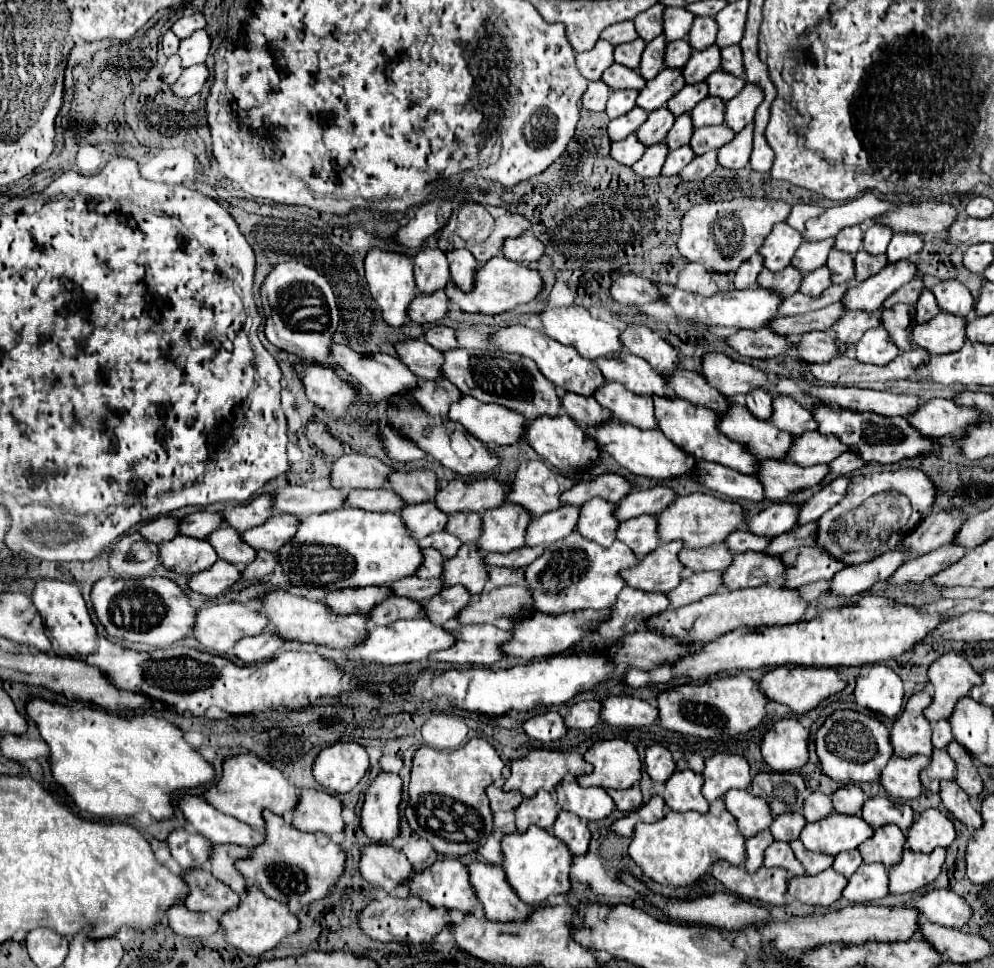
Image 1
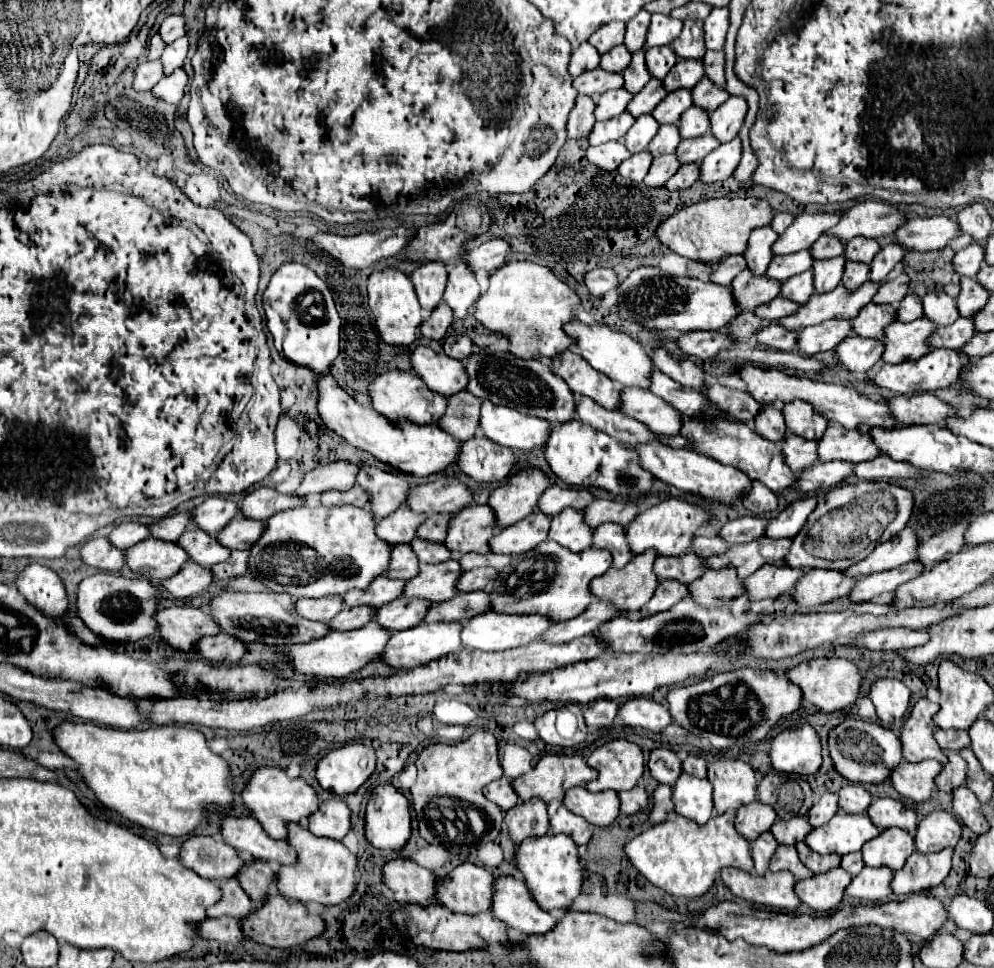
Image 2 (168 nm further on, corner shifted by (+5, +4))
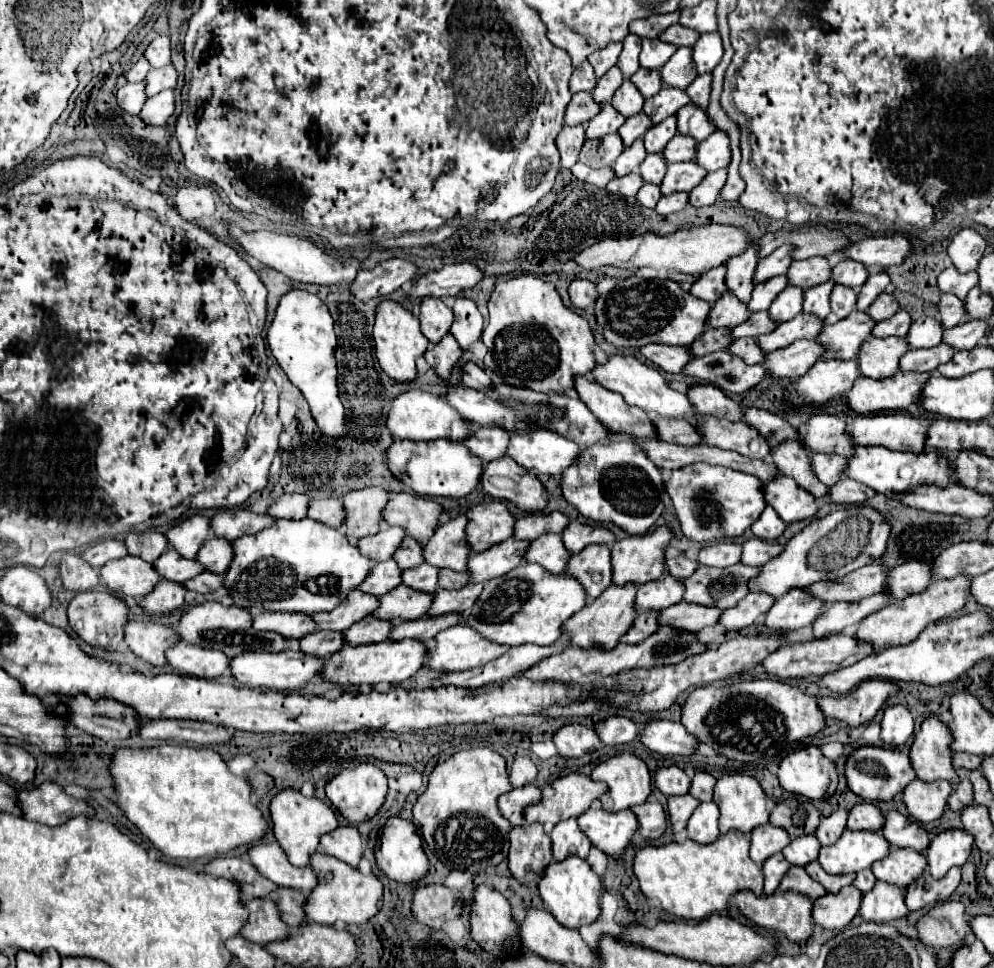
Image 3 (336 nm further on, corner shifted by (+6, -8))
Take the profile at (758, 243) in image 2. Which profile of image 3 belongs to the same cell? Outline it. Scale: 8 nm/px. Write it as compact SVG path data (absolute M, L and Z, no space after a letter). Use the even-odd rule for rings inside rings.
M747 249L745 253L731 257L731 261L725 263L727 267L727 275L725 275L725 285L727 291L731 291L741 303L747 303L751 299L751 291L753 291L753 273L755 273L755 265L757 265L759 257L755 253L755 249Z

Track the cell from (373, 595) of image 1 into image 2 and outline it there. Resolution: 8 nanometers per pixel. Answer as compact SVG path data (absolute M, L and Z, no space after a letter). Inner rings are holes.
M300 597L296 599L296 609L302 617L306 615L318 615L318 617L306 617L306 619L312 619L312 621L324 621L324 623L330 623L328 615L336 615L344 609L344 599L342 597L320 597L320 599L306 599L306 597Z

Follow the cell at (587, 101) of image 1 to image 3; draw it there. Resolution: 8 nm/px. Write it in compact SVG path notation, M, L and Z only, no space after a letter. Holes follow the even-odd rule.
M577 125L577 127L571 127L571 129L563 129L557 139L555 139L555 145L561 153L561 169L571 169L575 163L577 163L577 157L579 157L579 151L585 143L585 129L583 125Z

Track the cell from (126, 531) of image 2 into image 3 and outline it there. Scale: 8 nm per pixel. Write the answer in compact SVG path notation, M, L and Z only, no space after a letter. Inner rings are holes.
M107 539L107 541L101 541L101 543L85 549L81 553L81 557L89 565L93 565L93 567L101 567L103 563L107 563L111 559L123 559L123 557L127 557L127 547L123 545L123 541Z

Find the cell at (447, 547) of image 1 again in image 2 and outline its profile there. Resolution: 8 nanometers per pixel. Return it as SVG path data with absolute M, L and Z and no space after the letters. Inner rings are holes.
M414 537L410 545L412 545L412 549L416 549L416 555L420 557L422 563L440 563L440 561L448 561L452 557L452 553L442 543L432 543L432 541Z

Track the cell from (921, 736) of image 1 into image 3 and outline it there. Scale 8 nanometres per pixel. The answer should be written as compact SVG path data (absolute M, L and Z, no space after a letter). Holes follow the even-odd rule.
M927 717L921 725L921 731L915 735L915 741L911 745L911 765L917 773L919 779L931 783L931 781L937 781L937 779L945 779L953 785L959 783L959 777L953 769L953 751L951 751L951 745L953 743L953 735L949 731L949 727L945 723L941 723L937 717Z

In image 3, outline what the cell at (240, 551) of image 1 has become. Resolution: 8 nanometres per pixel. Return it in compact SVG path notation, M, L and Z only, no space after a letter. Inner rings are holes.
M173 549L165 551L155 563L153 569L167 581L175 581L175 583L183 583L199 573L203 573L203 569L199 569L199 565L195 565L195 559L185 559L179 557L179 553L175 553Z

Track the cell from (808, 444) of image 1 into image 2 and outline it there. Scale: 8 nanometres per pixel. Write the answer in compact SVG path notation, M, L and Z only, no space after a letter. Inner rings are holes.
M836 421L828 423L828 429L824 431L824 437L816 441L818 443L818 461L870 461L872 457L878 457L880 451L872 443L872 437L868 433L862 433L858 429L850 431L842 425L836 425Z

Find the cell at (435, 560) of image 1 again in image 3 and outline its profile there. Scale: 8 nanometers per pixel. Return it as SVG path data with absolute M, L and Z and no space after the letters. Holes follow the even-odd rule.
M389 559L389 561L373 565L371 571L369 571L369 575L367 575L367 579L359 585L359 589L363 593L381 597L387 591L395 589L399 583L401 583L401 571L399 571L397 563L393 559Z

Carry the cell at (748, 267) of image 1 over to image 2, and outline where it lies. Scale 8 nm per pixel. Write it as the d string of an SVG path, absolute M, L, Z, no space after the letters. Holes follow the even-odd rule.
M730 255L724 261L720 261L714 269L714 273L710 275L710 279L718 285L730 285L734 281L734 277L746 267L746 259L742 255Z

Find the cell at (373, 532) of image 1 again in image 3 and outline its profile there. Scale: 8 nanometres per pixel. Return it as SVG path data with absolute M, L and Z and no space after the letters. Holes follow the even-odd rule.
M309 517L299 519L299 521L295 521L295 519L277 519L271 527L263 529L261 533L243 535L243 537L239 537L239 539L233 541L233 561L231 561L229 569L225 571L223 587L225 587L227 593L233 597L233 601L235 601L237 607L245 607L245 603L247 603L251 609L261 609L261 611L289 611L289 613L307 613L307 615L311 615L311 613L317 613L317 611L331 611L339 601L343 601L343 597L345 597L351 589L355 589L355 587L367 577L367 571L369 571L369 569L371 569L371 561L369 561L367 557L363 557L363 555L359 553L359 549L355 549L353 543L347 541L347 537L343 535L341 529L329 529L327 525L323 525L323 523L319 523L319 521L311 521Z

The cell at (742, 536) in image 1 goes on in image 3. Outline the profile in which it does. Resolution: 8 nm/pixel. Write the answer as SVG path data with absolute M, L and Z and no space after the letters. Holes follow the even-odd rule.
M677 555L675 559L667 559L665 561L665 569L667 569L667 573L671 577L683 579L683 577L689 577L697 569L697 561L687 559L685 555Z

